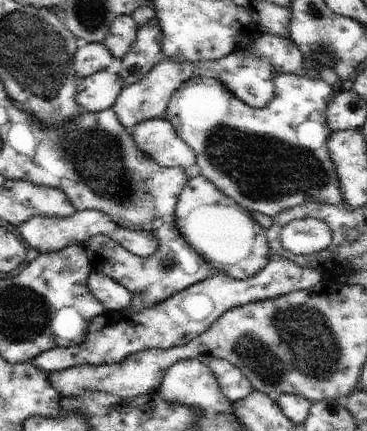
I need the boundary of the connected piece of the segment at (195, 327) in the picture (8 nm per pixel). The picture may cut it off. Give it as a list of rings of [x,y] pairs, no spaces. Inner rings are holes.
[[[270,254],[269,262],[267,262],[265,268],[261,272],[251,276],[251,278],[235,280],[230,276],[225,276],[225,274],[213,272],[205,280],[195,283],[193,286],[174,294],[172,297],[165,299],[163,302],[159,302],[155,306],[141,310],[141,312],[132,312],[130,308],[120,310],[119,312],[106,310],[103,314],[93,318],[91,328],[88,329],[85,340],[81,344],[48,350],[45,354],[37,356],[30,363],[33,366],[37,366],[37,368],[41,368],[41,370],[45,370],[47,373],[52,373],[61,372],[62,370],[79,365],[103,366],[119,364],[132,354],[151,348],[168,349],[171,347],[180,347],[185,343],[191,342],[191,340],[197,338],[200,334],[203,334],[215,320],[228,310],[233,310],[233,308],[249,303],[285,296],[286,294],[291,294],[293,291],[313,288],[313,286],[328,277],[327,274],[321,271],[303,268],[303,266],[299,266],[299,264],[295,264],[295,262],[291,262],[291,260],[287,260],[282,256]]]

